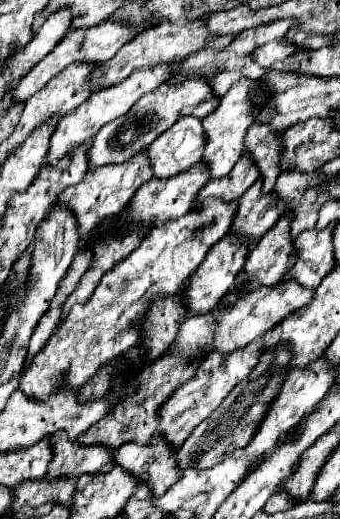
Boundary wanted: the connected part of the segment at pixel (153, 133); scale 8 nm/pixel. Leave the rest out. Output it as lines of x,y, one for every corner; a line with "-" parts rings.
202,76
188,78
188,80
184,80
182,84
176,84
176,86
162,84
154,92
144,94
130,108
128,114
124,114
122,118
110,122
110,124
106,124
98,130
98,134
92,140
92,146
86,152
88,154
88,170
94,170
94,168
104,166
104,164
126,162
136,152
142,152
146,146
150,146
150,142
154,142
154,138
158,138
162,132
166,132
170,126
174,126
174,122
178,122
180,118
184,118
184,116
204,118
216,106
218,106
218,100
212,96
210,86
208,86
206,78
202,78

